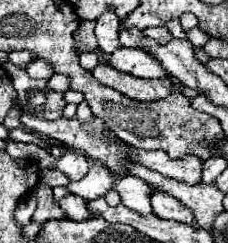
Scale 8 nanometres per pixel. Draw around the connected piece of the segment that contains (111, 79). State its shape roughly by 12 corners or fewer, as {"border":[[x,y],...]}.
{"border":[[97,63],[91,73],[135,101],[173,91],[171,79],[141,79]]}

